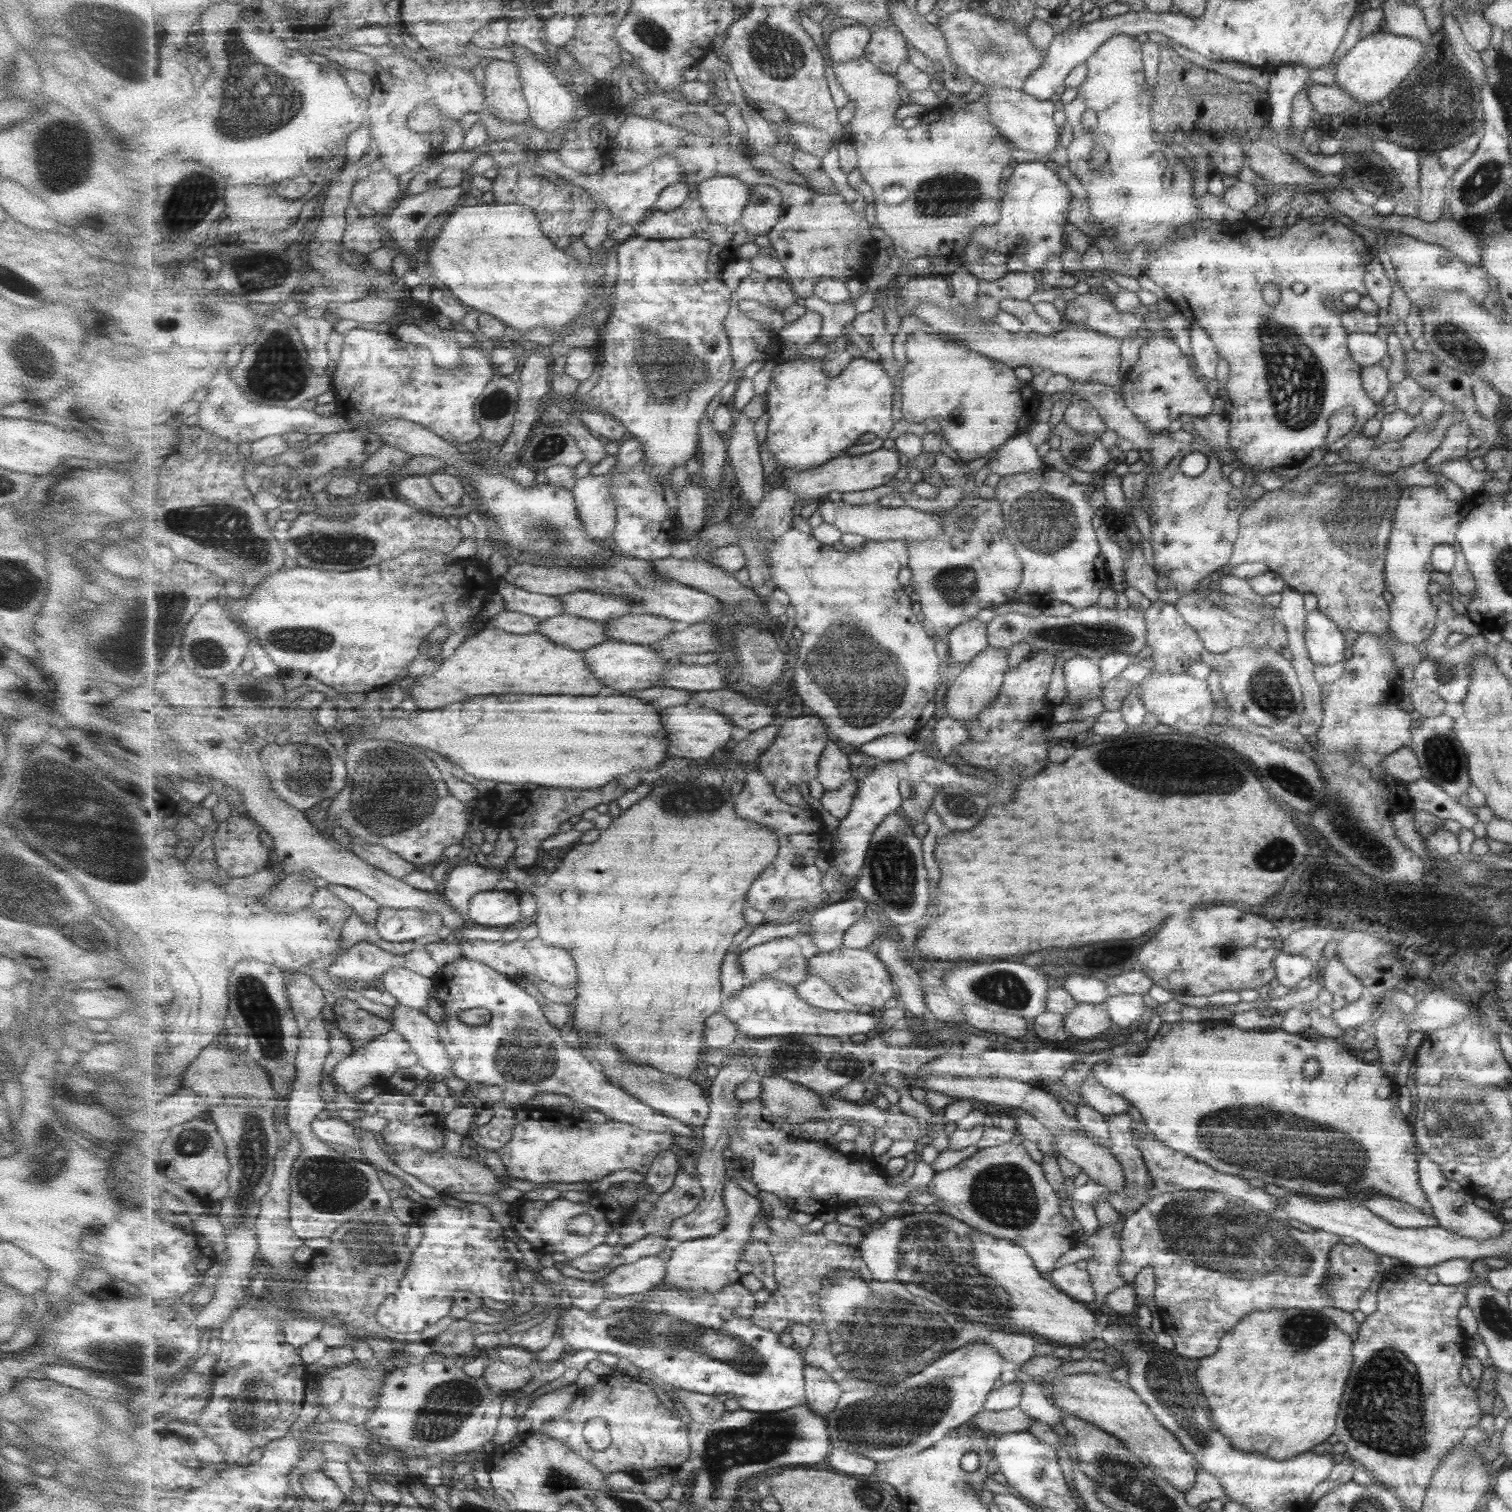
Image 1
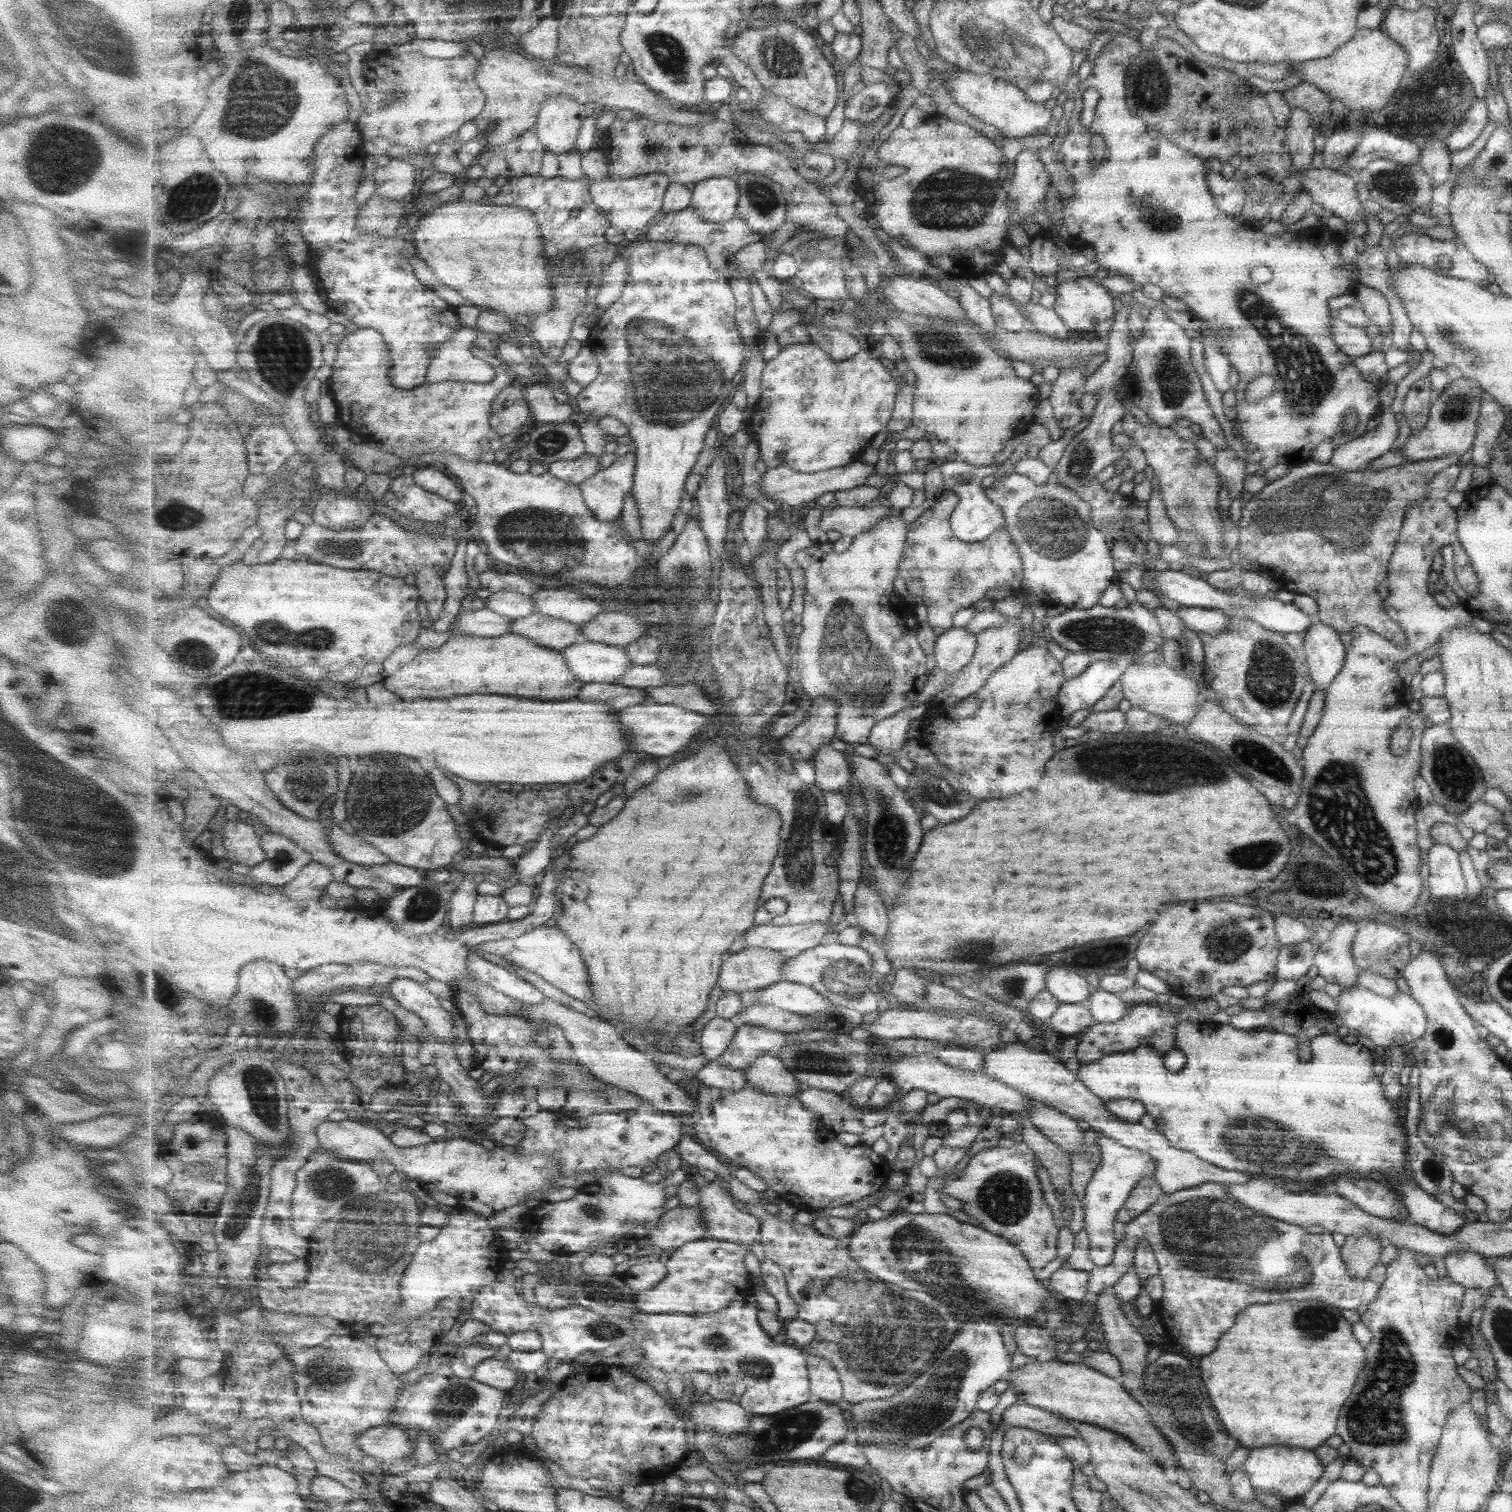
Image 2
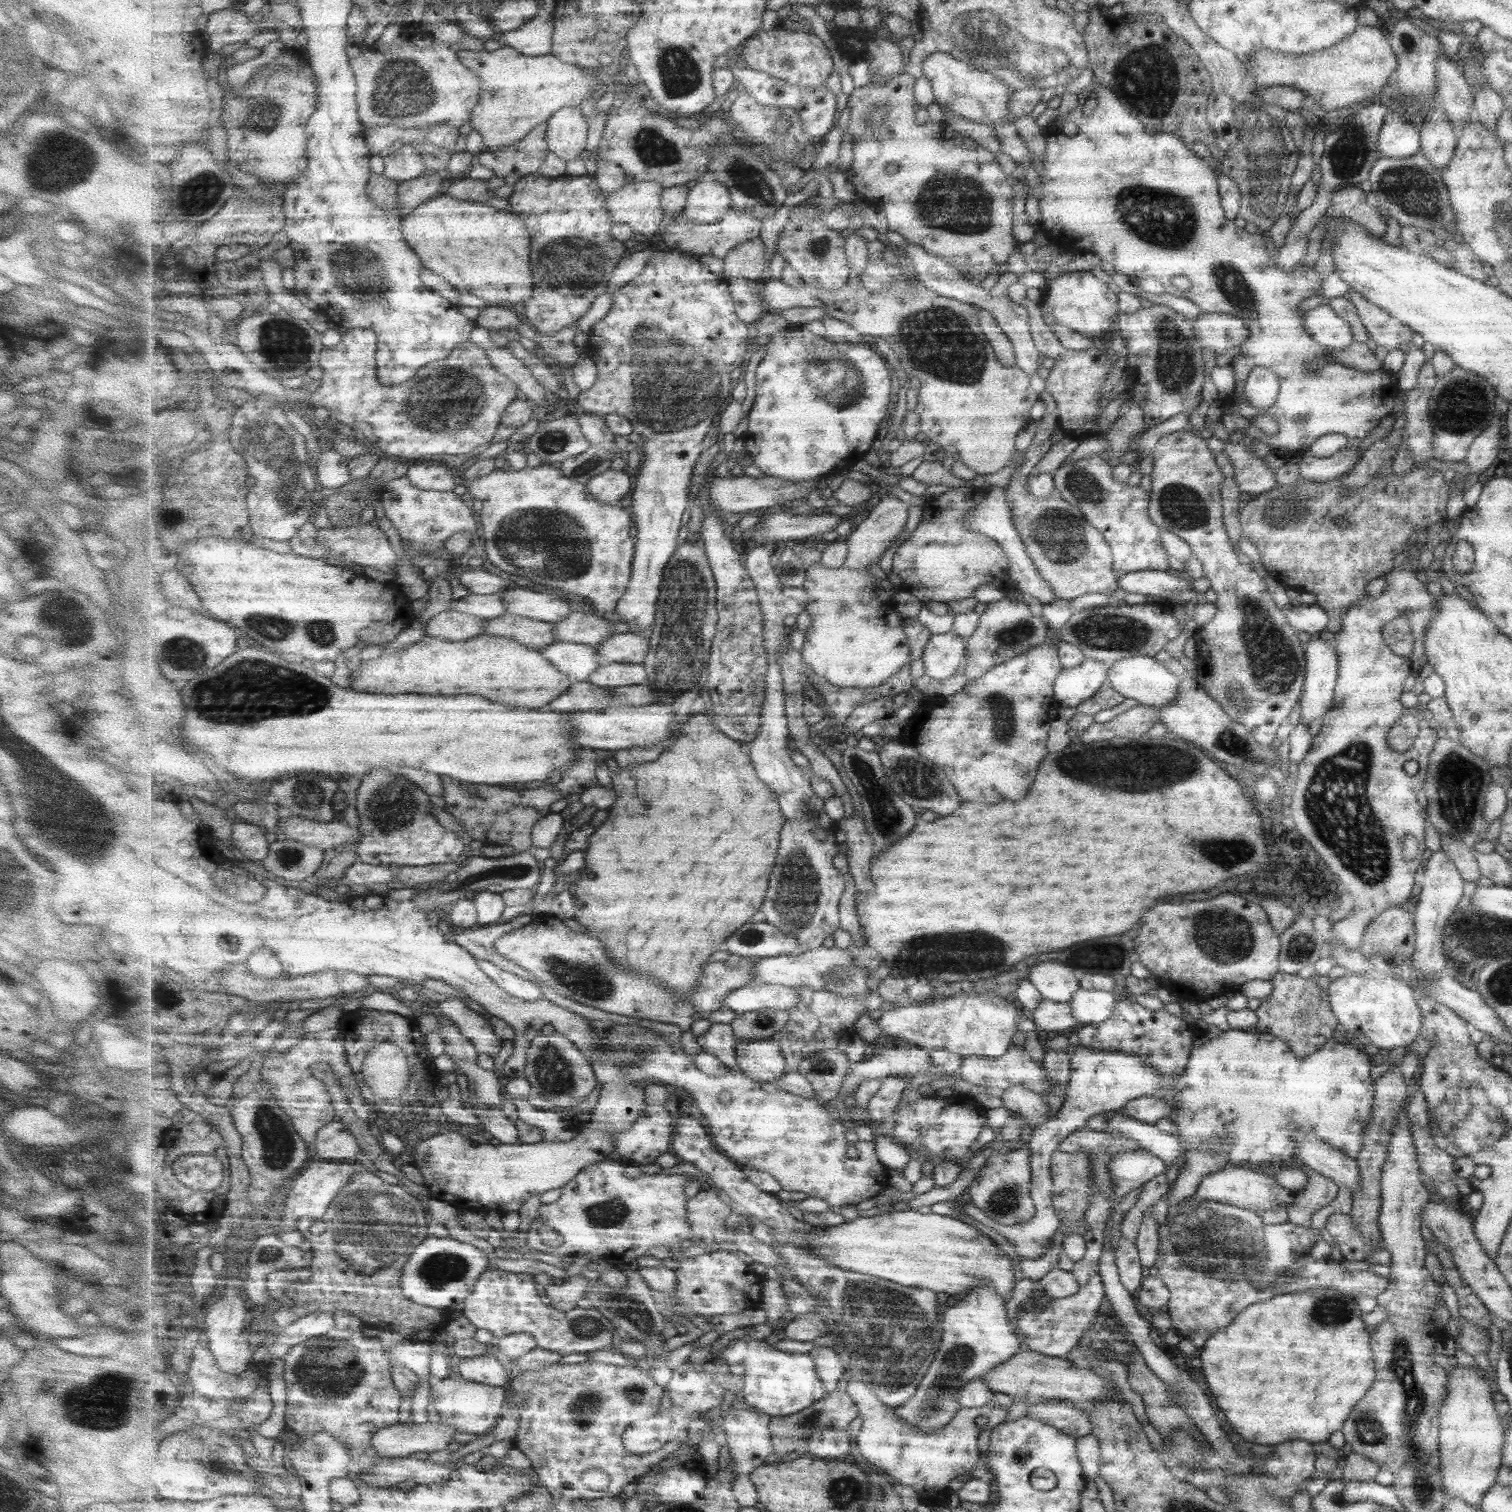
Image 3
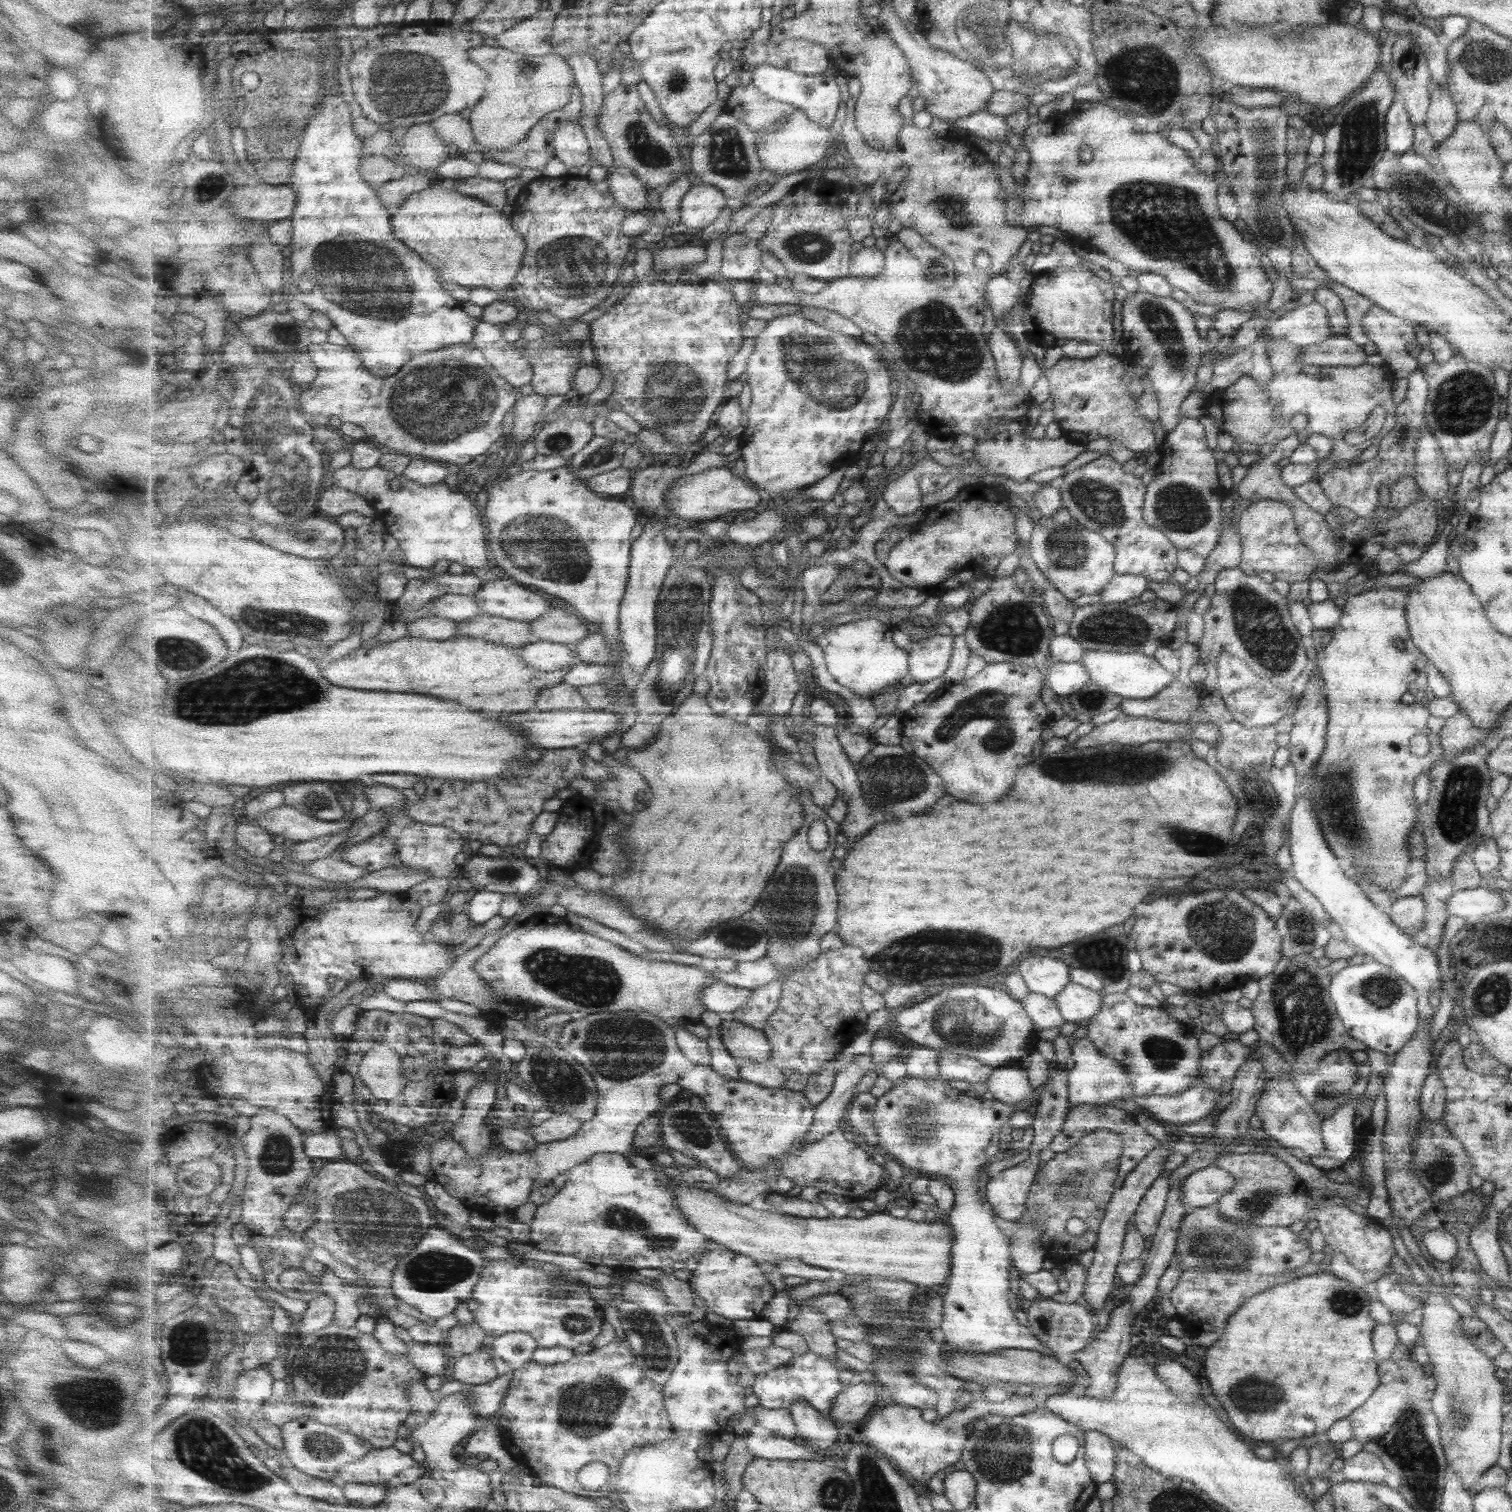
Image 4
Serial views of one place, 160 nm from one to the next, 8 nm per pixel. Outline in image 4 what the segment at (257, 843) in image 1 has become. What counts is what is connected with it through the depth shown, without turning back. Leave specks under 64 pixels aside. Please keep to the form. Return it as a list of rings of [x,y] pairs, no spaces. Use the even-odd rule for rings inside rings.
[[[240,824],[236,828],[237,845],[253,857],[269,857],[275,850],[273,838],[273,834],[255,824]]]

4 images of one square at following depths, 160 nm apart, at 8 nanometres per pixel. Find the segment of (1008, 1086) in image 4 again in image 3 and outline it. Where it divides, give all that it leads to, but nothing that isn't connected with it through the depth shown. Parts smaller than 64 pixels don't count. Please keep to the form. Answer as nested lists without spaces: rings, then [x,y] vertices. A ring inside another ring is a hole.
[[[1020,1084],[1006,1090],[1000,1099],[1004,1108],[1011,1110],[1015,1115],[1020,1114],[1025,1128],[1035,1128],[1045,1124],[1054,1115],[1047,1106],[1046,1098]]]

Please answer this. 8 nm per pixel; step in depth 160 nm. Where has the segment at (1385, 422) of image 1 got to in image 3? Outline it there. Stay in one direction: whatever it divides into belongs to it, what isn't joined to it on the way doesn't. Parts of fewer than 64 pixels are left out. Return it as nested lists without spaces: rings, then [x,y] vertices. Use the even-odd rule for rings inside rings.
[[[1357,447],[1343,448],[1335,454],[1317,458],[1309,454],[1303,454],[1298,463],[1298,476],[1308,481],[1325,482],[1331,479],[1341,479],[1344,474],[1359,462],[1362,455]]]

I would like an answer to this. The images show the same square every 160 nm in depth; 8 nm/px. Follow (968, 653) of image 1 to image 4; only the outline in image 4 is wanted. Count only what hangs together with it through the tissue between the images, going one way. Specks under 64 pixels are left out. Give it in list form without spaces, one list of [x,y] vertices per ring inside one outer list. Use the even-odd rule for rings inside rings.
[[[949,632],[911,643],[909,675],[917,683],[930,683],[941,678],[949,668],[953,648],[953,635]]]

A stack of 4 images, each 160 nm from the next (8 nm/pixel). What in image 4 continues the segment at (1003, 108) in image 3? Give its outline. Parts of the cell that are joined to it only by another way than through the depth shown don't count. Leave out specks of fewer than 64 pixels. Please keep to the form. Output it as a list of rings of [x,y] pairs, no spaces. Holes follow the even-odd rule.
[[[889,3],[890,5],[885,6],[877,16],[878,22],[883,26],[881,30],[889,33],[906,54],[910,70],[914,74],[914,80],[918,86],[918,97],[925,98],[927,110],[933,116],[950,122],[982,110],[985,111],[996,91],[986,71],[975,63],[957,58],[950,52],[931,46],[922,31],[909,32],[905,28],[905,22],[900,20],[899,15],[894,11],[893,3]]]

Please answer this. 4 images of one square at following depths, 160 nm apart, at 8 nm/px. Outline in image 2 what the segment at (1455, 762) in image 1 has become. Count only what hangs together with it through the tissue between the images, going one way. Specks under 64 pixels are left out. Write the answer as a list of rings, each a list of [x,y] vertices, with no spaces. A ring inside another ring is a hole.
[[[1446,723],[1430,725],[1423,729],[1420,738],[1420,776],[1431,791],[1432,803],[1441,806],[1449,815],[1457,816],[1459,812],[1467,810],[1473,802],[1481,800],[1485,785],[1479,768],[1473,759],[1460,748],[1460,744],[1450,733],[1450,726]]]

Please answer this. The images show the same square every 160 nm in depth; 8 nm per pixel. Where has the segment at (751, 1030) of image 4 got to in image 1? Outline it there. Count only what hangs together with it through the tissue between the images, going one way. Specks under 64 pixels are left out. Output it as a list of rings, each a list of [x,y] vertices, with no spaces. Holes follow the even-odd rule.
[[[774,1074],[764,1076],[761,1084],[761,1099],[773,1114],[786,1116],[791,1110],[799,1110],[809,1112],[810,1120],[817,1121],[823,1112],[830,1113],[821,1096],[802,1084],[796,1084]]]

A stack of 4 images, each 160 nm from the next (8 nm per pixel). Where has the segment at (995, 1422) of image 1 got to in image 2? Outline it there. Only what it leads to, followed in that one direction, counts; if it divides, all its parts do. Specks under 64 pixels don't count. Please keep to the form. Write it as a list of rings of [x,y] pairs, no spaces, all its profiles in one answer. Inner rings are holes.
[[[1017,1401],[1002,1412],[1005,1428],[1027,1428],[1053,1437],[1075,1437],[1080,1422],[1052,1411],[1043,1410],[1023,1401]]]

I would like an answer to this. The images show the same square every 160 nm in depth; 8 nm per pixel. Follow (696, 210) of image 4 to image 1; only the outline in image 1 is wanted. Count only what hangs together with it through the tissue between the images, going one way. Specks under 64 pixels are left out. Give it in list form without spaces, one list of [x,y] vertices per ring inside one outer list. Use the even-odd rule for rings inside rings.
[[[718,176],[701,182],[696,189],[708,219],[713,224],[736,227],[753,193],[751,185],[732,176]]]

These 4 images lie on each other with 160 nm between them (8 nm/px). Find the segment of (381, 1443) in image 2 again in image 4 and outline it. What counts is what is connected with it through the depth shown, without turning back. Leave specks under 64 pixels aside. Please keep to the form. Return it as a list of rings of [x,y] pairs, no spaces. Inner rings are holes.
[[[469,1390],[440,1397],[438,1406],[435,1409],[434,1415],[424,1422],[418,1424],[415,1428],[410,1429],[410,1440],[413,1446],[420,1446],[425,1454],[423,1466],[426,1471],[429,1470],[457,1470],[463,1466],[461,1458],[453,1453],[453,1446],[457,1448],[457,1444],[473,1435],[478,1427],[479,1416],[476,1413],[477,1404],[473,1407],[471,1401],[471,1393]]]

